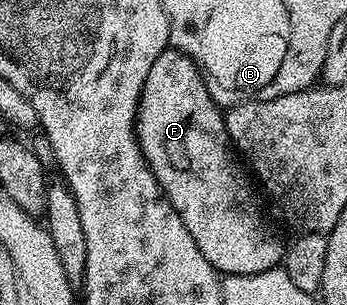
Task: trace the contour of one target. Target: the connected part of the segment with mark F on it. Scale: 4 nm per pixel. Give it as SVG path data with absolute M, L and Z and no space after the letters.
M169 46L165 48L162 54L158 54L158 59L155 60L154 66L150 66L150 74L146 74L146 82L142 86L142 94L140 95L138 110L136 111L136 140L140 144L142 154L154 174L158 186L164 192L164 197L171 202L174 206L174 210L178 210L182 222L186 222L186 230L190 230L190 238L194 238L194 242L198 242L198 250L202 250L202 254L206 254L206 262L210 262L210 266L214 266L217 273L223 274L224 276L258 274L259 272L265 272L266 270L277 267L277 265L283 261L286 251L285 241L280 241L279 238L276 237L275 230L272 229L271 222L264 220L264 212L260 209L259 202L256 201L257 189L254 187L249 173L242 167L239 159L236 159L237 161L232 160L232 156L234 157L234 145L228 138L228 131L224 125L224 112L222 111L221 105L214 102L214 98L208 89L208 81L204 79L203 72L201 72L200 67L198 67L185 52L179 52L177 48Z

